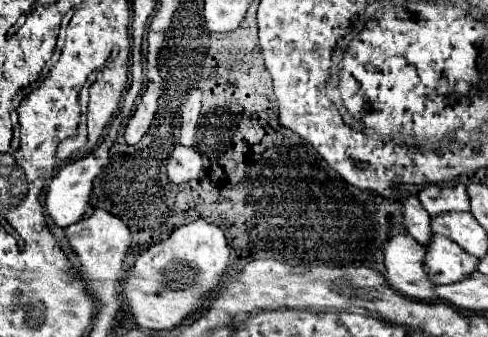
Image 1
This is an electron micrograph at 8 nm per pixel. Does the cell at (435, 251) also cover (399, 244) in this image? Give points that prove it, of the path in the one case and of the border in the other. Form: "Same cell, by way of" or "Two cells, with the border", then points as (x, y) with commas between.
Two cells, with the border (425, 246), (426, 256), (424, 257), (423, 262), (424, 271), (425, 274), (428, 275), (428, 279), (431, 279), (432, 283), (434, 283), (435, 286)

